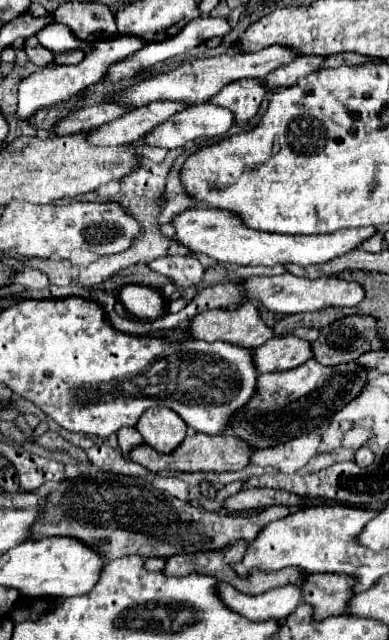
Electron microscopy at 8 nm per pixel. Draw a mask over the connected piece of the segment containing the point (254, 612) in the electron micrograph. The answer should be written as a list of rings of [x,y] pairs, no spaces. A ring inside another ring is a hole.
[[[217,584],[217,594],[221,602],[231,610],[241,616],[245,616],[251,622],[263,622],[263,620],[285,620],[297,604],[301,604],[301,590],[293,584],[281,586],[281,588],[271,588],[263,594],[249,596],[239,590],[235,590],[231,584]]]

